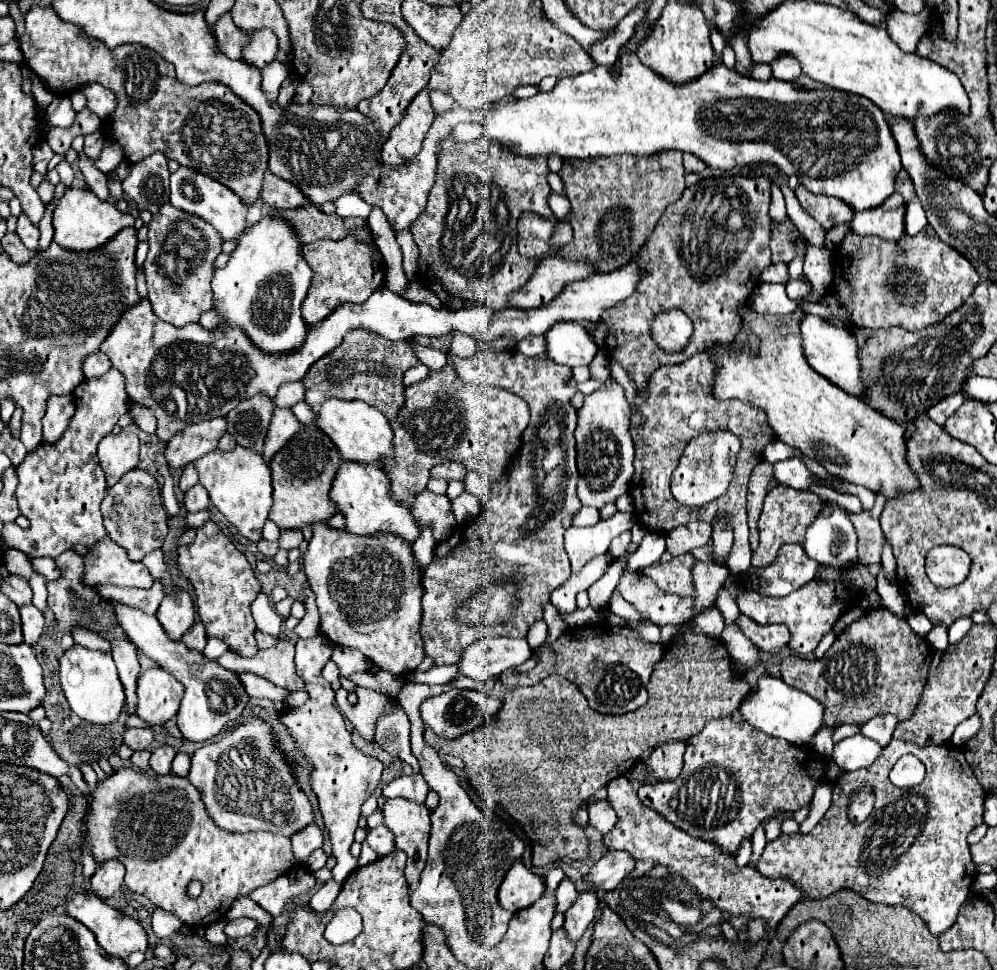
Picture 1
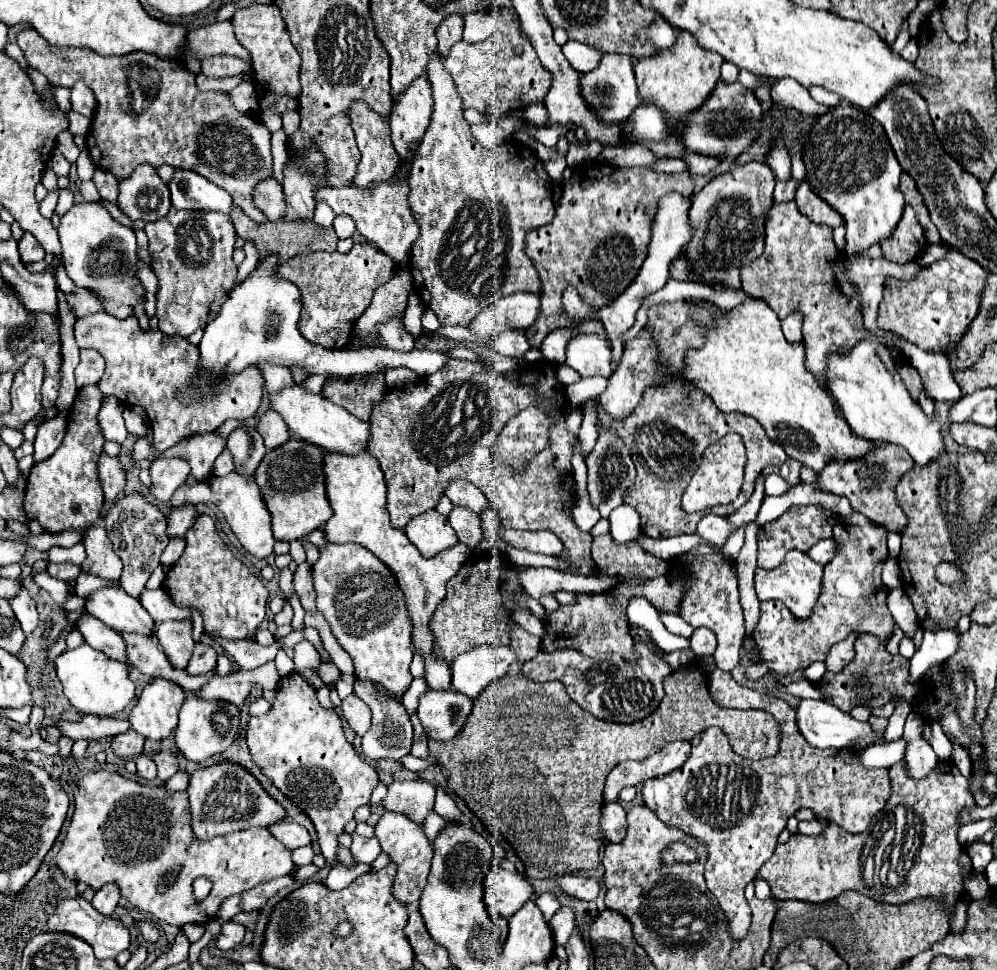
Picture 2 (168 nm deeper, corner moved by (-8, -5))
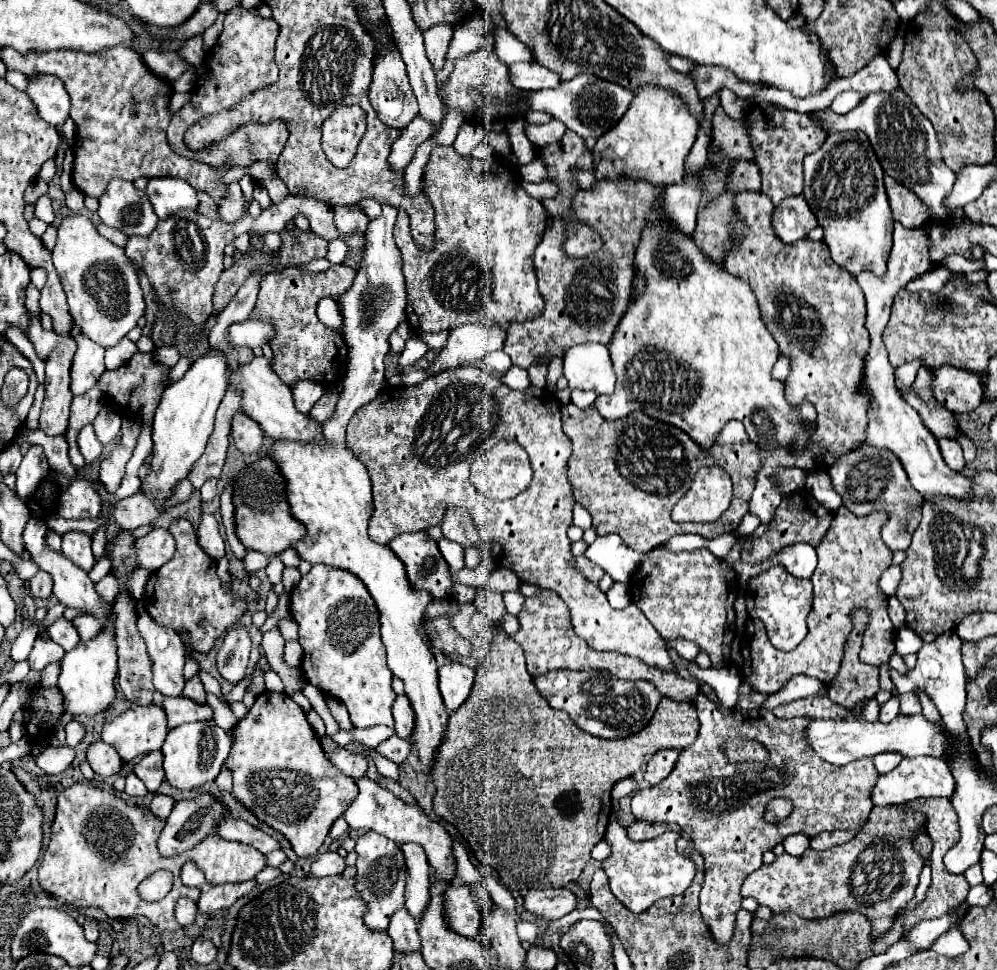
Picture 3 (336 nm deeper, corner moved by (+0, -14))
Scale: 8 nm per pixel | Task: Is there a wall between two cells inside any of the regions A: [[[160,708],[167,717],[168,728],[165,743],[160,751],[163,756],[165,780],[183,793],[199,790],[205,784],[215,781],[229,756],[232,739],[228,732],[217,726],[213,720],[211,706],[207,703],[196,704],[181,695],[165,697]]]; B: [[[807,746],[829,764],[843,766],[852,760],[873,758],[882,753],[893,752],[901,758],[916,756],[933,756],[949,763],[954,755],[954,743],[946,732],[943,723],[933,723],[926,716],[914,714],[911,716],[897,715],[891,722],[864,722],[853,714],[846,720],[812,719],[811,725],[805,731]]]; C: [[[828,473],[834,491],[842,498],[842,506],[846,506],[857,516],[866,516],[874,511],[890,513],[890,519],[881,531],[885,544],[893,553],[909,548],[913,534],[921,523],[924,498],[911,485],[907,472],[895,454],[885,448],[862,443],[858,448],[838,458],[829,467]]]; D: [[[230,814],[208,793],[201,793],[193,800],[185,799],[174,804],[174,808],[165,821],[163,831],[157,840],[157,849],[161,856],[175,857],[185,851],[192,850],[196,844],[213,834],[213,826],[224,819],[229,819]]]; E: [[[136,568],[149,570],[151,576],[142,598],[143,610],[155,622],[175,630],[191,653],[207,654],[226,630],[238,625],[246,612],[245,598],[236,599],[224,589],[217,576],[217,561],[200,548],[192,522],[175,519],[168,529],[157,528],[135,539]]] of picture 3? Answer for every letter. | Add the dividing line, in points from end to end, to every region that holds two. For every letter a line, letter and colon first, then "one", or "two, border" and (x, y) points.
A: two, border (212, 719), (181, 723), (168, 730)
B: one
C: one
D: one
E: two, border (168, 529), (174, 540), (175, 549), (170, 558), (151, 573)

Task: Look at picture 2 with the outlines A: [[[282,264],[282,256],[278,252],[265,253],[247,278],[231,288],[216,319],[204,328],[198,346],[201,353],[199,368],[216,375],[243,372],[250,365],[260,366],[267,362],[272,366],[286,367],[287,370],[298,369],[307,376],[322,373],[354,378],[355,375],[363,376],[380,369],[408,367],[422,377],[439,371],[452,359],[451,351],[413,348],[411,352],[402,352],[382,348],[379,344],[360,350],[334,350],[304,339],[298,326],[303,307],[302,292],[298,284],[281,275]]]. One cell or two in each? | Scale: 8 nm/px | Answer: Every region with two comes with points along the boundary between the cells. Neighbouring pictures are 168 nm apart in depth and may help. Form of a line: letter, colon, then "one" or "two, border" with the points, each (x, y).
A: one

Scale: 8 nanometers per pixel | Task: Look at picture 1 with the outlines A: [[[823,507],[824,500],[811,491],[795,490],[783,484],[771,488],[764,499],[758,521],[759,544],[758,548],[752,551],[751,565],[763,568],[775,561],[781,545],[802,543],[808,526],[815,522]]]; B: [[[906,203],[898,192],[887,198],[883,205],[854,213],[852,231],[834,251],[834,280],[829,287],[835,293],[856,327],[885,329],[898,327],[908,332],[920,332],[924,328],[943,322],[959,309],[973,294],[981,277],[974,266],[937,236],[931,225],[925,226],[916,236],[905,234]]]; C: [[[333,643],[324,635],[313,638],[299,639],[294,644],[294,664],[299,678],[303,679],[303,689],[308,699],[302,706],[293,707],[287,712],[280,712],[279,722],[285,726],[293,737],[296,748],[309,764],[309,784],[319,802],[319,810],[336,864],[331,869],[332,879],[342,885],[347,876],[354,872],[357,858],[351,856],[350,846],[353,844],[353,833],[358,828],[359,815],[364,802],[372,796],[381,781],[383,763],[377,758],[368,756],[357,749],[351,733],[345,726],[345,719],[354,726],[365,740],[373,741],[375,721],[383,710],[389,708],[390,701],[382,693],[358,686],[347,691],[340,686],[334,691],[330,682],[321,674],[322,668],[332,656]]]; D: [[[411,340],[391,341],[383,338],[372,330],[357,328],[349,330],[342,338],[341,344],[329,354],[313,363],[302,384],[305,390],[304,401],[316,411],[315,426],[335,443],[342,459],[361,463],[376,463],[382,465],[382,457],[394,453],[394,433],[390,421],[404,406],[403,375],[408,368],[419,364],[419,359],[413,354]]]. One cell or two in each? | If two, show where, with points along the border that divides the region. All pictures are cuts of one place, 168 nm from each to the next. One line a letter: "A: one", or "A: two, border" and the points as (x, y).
A: one
B: two, border (852, 230), (861, 235), (875, 235), (890, 241), (897, 241), (904, 233)
C: two, border (335, 691), (334, 704), (344, 719)
D: two, border (315, 410), (330, 397), (359, 399), (378, 409), (389, 421)

